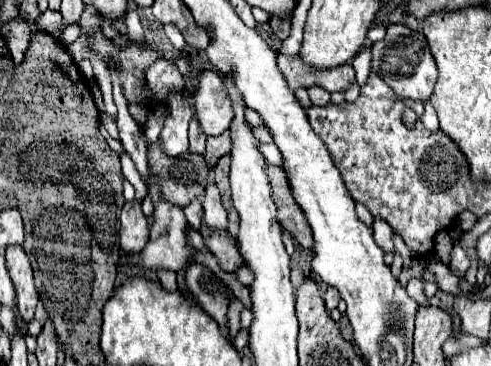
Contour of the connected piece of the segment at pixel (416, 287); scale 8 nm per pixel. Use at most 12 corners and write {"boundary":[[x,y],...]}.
{"boundary":[[411,279],[407,293],[419,305],[429,305],[423,293],[423,281]]}

